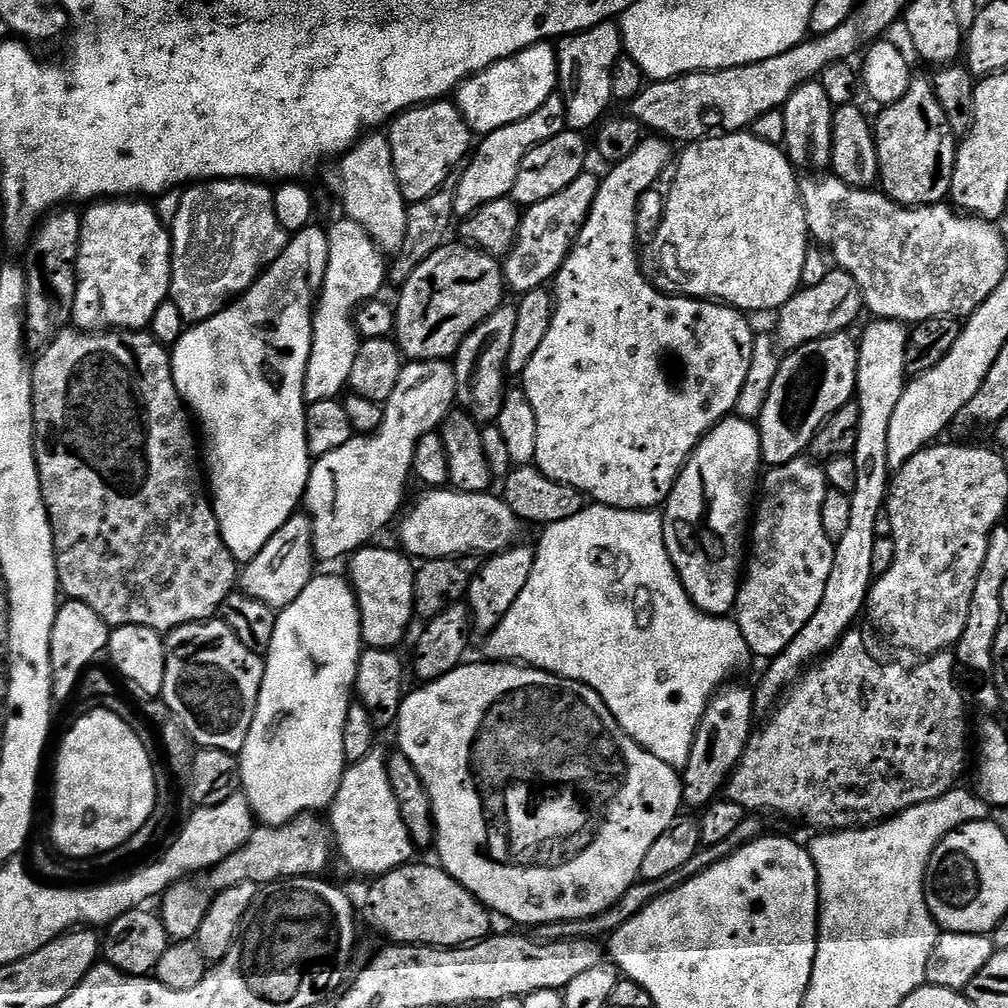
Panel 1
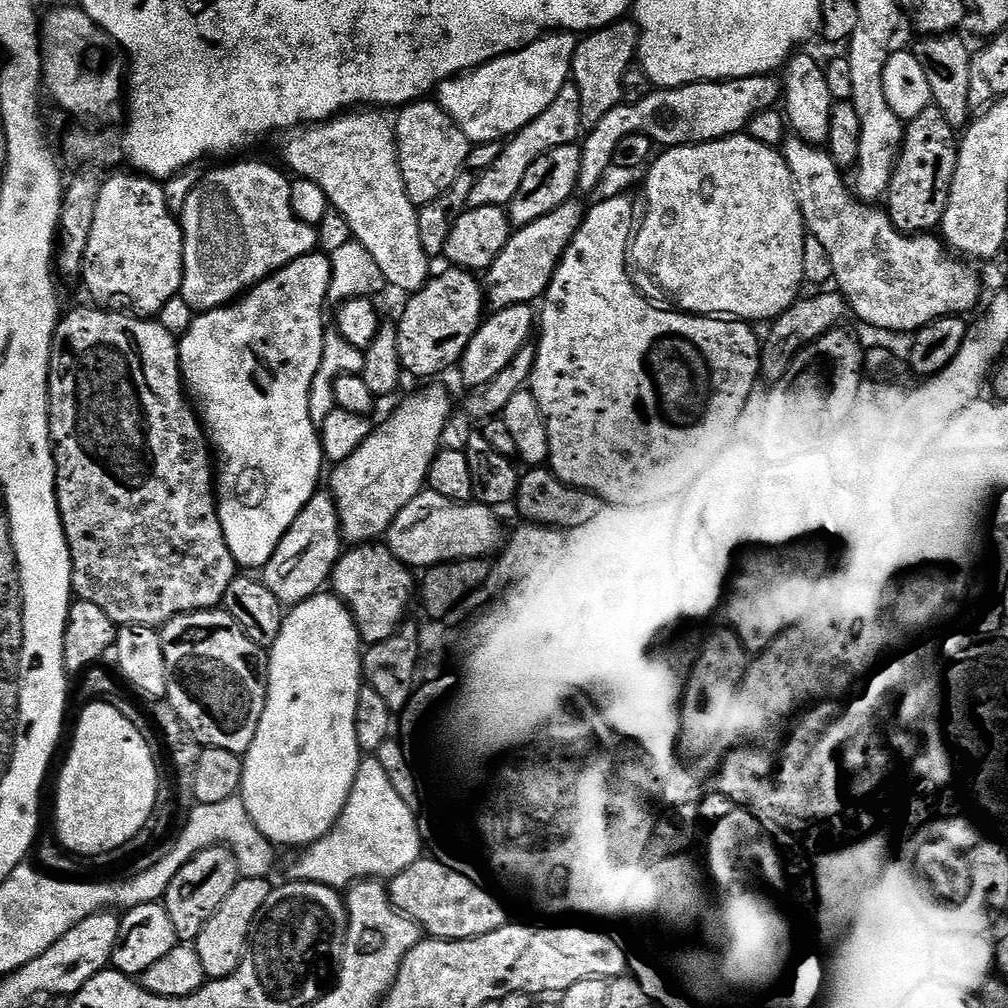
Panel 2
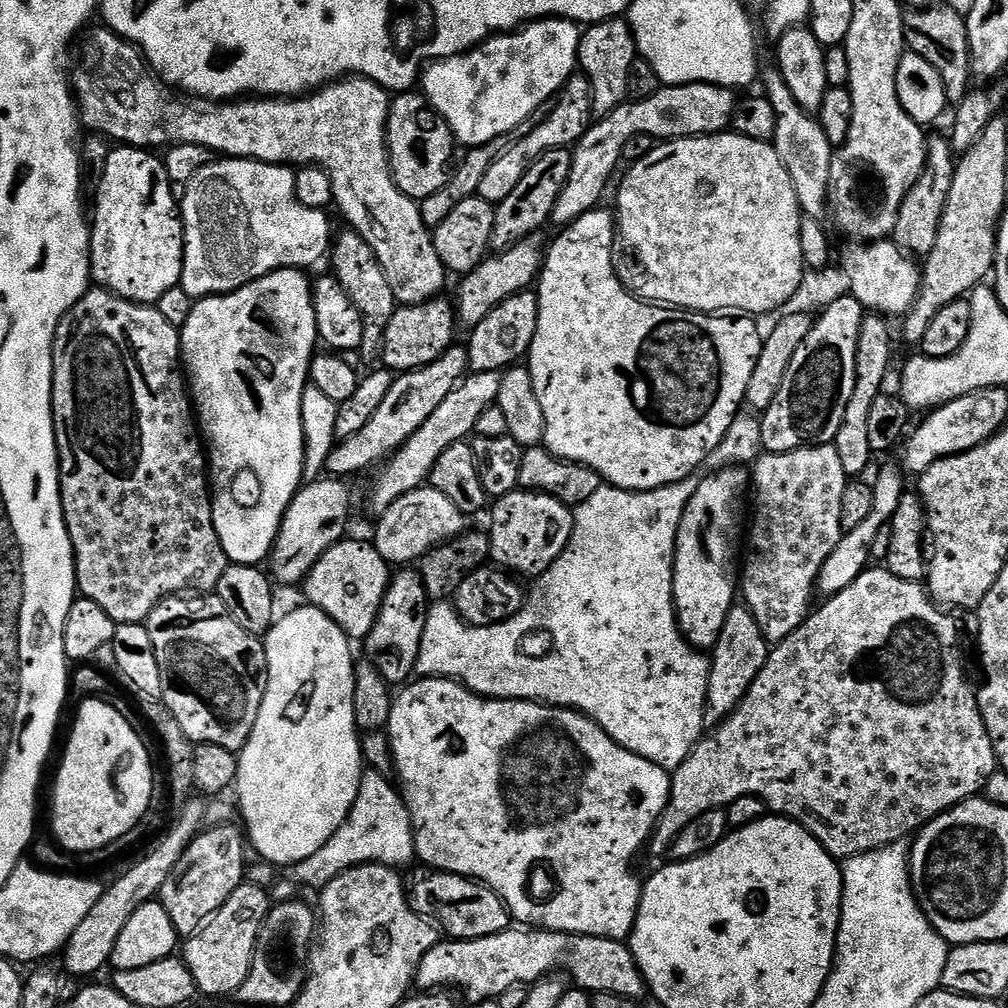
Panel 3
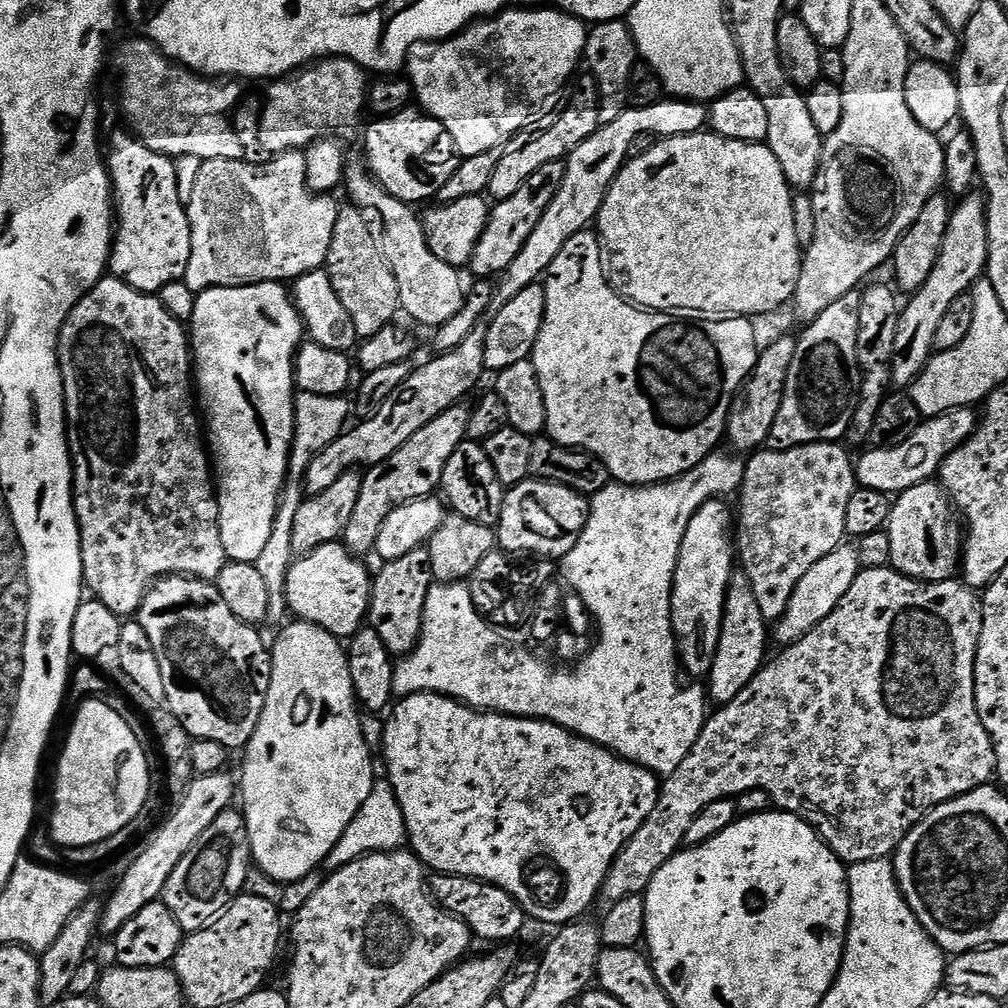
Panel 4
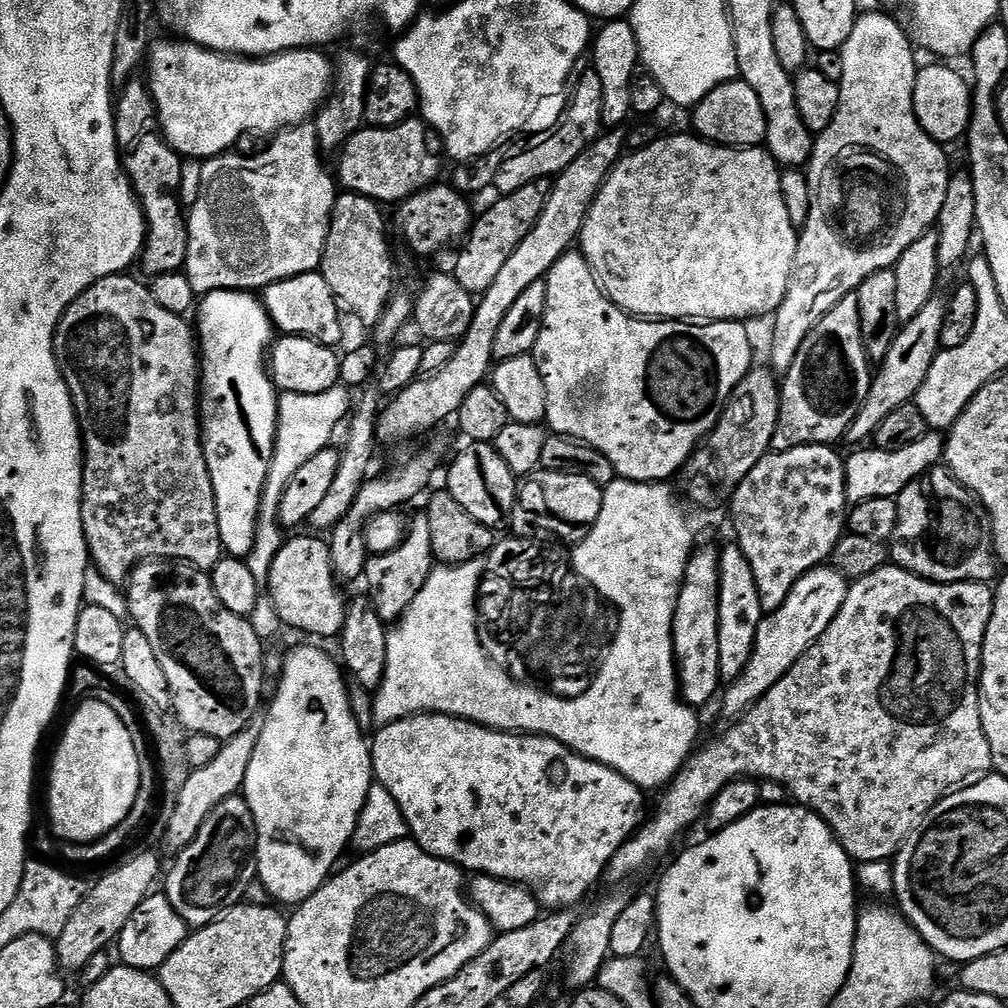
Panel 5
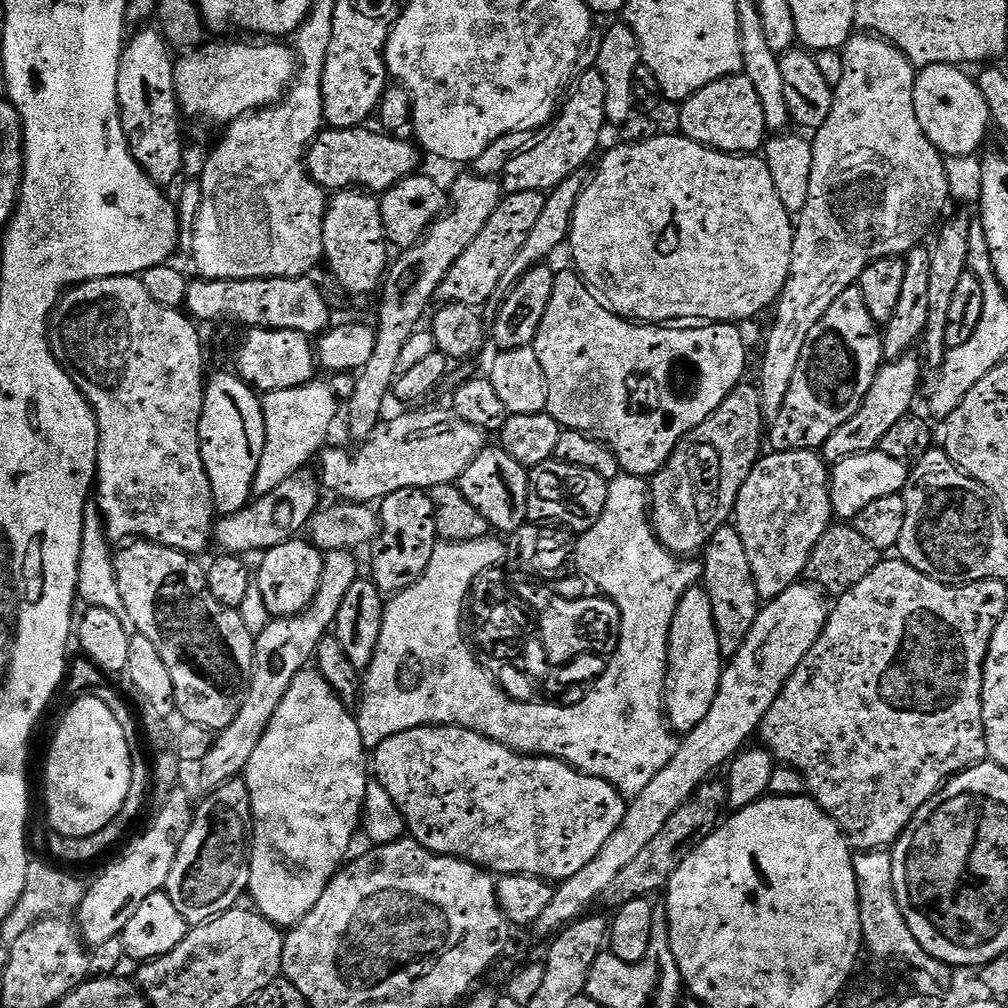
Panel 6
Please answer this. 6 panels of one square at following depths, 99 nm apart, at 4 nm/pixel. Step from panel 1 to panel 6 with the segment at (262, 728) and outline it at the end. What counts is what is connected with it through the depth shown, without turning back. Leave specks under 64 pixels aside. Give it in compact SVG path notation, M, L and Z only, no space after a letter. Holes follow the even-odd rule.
M300 672L290 690L286 690L282 706L278 706L274 718L270 718L270 726L266 734L262 734L262 742L258 742L258 750L254 750L242 773L250 790L254 829L248 892L255 911L281 930L300 925L302 918L318 906L318 898L322 898L326 886L349 859L352 839L356 832L358 836L362 824L370 779L370 760L364 757L364 752L366 742L349 705L338 699L320 672Z

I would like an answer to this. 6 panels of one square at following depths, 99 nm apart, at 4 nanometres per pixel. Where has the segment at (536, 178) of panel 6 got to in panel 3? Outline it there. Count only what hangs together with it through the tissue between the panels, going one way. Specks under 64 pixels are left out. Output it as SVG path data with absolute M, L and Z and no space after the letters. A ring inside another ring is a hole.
M574 74L568 79L562 91L559 93L560 105L533 130L529 136L517 139L512 147L508 148L497 160L492 163L490 170L486 172L486 178L482 178L482 186L479 195L483 200L489 200L493 206L501 204L502 201L514 191L514 186L522 182L522 178L546 154L555 148L571 149L580 143L581 138L588 133L593 123L592 115L592 87L588 77L583 74Z

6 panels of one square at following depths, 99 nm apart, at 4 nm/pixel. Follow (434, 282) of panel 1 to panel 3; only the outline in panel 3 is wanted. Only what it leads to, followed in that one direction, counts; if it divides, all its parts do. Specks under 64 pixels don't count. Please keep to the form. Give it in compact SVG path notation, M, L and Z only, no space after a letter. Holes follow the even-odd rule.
M444 298L427 300L424 304L397 307L390 318L390 326L384 328L383 367L396 374L425 368L446 349L453 347L452 335L455 334L456 328L458 329L458 321L453 305L449 301L447 304Z

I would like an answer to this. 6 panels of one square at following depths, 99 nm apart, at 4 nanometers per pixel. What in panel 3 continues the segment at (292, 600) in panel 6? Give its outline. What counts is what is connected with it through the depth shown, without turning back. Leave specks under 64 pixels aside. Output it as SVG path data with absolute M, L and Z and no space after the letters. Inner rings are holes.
M345 538L339 540L330 550L326 550L326 554L322 554L322 558L318 558L318 562L312 568L312 573L308 575L302 585L302 591L308 595L307 603L313 608L322 609L346 633L349 640L363 642L368 639L370 630L374 630L392 577L390 566L384 561L382 554L378 554L375 543L368 541L367 544L364 540Z

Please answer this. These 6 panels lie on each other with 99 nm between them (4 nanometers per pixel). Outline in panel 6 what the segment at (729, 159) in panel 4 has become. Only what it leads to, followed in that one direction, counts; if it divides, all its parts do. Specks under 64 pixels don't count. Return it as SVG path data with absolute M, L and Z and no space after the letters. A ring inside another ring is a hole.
M661 134L655 136L650 142L645 144L626 144L617 143L617 148L612 148L604 156L604 161L600 164L600 169L596 172L593 180L589 179L584 185L584 192L578 198L576 209L572 215L572 230L570 233L570 245L572 244L572 260L575 271L583 276L584 283L589 288L595 290L606 301L609 308L618 316L624 317L625 320L633 322L643 322L645 324L663 325L665 322L741 322L740 320L748 320L751 316L759 314L763 308L771 309L773 305L780 299L780 292L784 288L784 283L788 280L790 274L790 266L792 265L792 237L794 235L794 220L790 213L786 210L786 206L782 206L782 198L778 198L778 190L774 186L774 178L772 171L768 168L767 159L761 158L756 154L733 154L730 152L718 152L715 148L707 148L705 144L699 144L688 139L683 134L675 134L676 136L667 136Z

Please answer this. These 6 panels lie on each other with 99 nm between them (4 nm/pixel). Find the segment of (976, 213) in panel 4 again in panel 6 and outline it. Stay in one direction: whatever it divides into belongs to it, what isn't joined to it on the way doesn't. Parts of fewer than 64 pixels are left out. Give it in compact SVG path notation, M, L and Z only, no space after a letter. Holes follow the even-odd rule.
M909 354L898 361L885 363L874 378L874 386L870 386L857 413L840 429L830 434L829 440L822 447L824 459L836 462L846 456L877 451L882 438L890 434L890 429L913 411L912 403L920 392L920 368L922 369L922 360L916 354Z

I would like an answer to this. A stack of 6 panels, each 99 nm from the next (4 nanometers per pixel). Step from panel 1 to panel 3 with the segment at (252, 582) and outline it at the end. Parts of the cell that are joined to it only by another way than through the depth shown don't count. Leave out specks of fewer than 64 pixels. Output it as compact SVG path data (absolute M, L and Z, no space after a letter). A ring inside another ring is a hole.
M340 478L314 480L305 483L292 499L270 553L270 572L277 581L280 579L284 584L303 585L318 558L322 558L322 554L326 554L326 550L333 548L339 540L345 539L344 527L348 524L352 496L344 484L347 483Z

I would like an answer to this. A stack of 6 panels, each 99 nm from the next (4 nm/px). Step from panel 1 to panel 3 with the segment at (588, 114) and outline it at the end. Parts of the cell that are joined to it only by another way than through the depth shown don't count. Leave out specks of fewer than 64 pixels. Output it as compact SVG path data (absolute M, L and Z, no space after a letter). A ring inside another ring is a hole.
M627 19L603 20L583 29L580 38L580 59L578 68L588 77L592 87L592 115L596 118L608 116L614 109L628 100L628 79L632 63L638 58L636 37Z

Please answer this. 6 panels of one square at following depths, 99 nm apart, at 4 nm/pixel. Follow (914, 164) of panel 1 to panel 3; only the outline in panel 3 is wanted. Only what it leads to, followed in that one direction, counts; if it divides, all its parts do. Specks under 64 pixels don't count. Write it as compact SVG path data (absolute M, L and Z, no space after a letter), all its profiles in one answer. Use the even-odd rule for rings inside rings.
M936 136L933 140L931 137L926 147L928 157L924 160L924 169L898 210L894 233L894 243L916 258L928 257L930 250L934 250L934 242L938 242L938 226L946 210L946 198L950 198L950 186L954 182L957 166L952 147L944 136Z

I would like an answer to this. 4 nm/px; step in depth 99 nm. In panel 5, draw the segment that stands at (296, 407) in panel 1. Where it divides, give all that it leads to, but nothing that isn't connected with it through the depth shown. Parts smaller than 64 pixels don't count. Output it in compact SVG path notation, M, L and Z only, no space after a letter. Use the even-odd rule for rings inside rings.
M237 290L234 292L209 292L199 301L198 313L200 312L200 332L198 328L198 384L202 391L200 397L200 426L202 429L202 439L204 442L204 457L206 466L210 470L210 478L214 486L214 498L216 499L216 509L218 510L218 530L224 543L224 551L227 555L246 558L254 546L256 537L256 515L260 512L260 495L266 482L266 474L270 470L270 462L274 454L274 442L276 441L276 402L278 399L278 389L272 383L266 361L270 356L270 349L274 343L274 325L268 316L268 311L264 309L264 301L259 295L248 290Z

